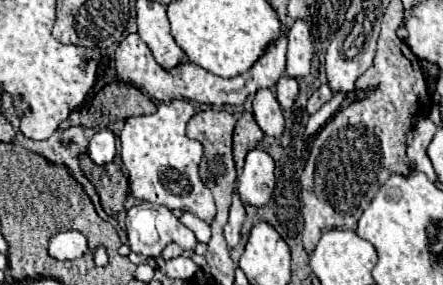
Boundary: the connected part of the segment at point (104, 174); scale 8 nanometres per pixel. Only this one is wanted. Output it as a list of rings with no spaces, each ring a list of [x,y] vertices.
[[[87,153],[79,157],[79,163],[85,177],[95,185],[105,213],[113,217],[125,211],[125,201],[129,195],[129,181],[123,175],[123,171],[115,163],[95,165]]]

